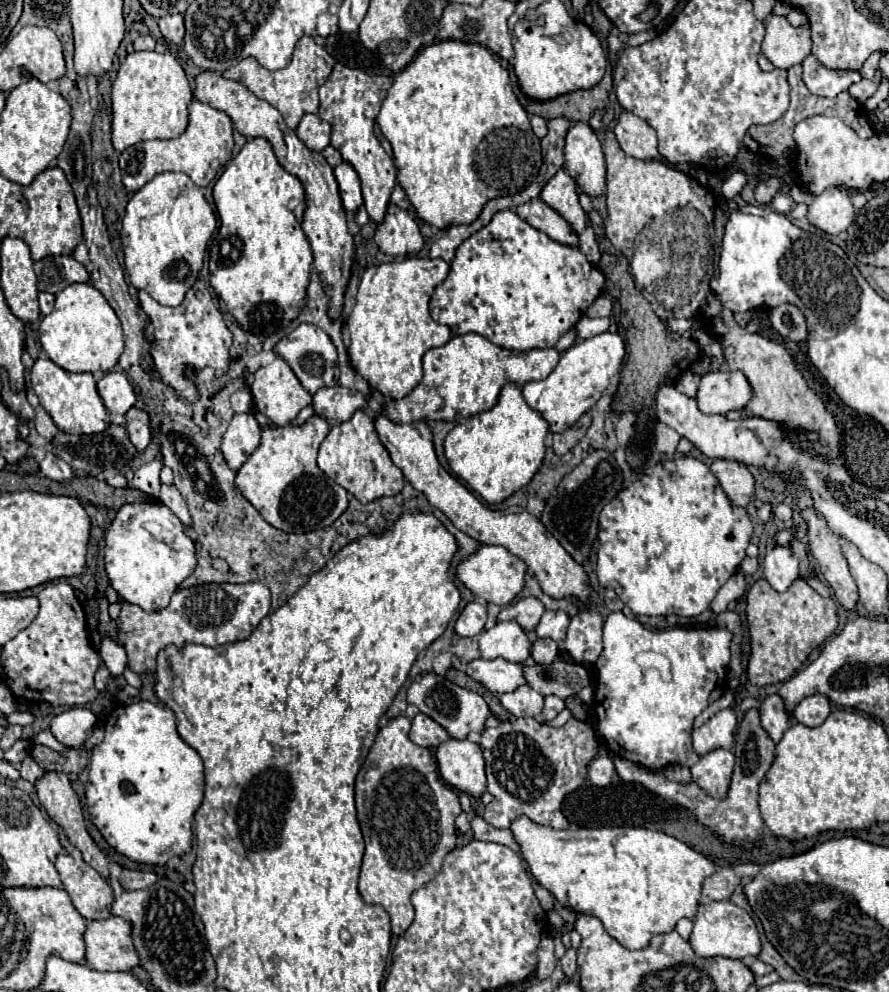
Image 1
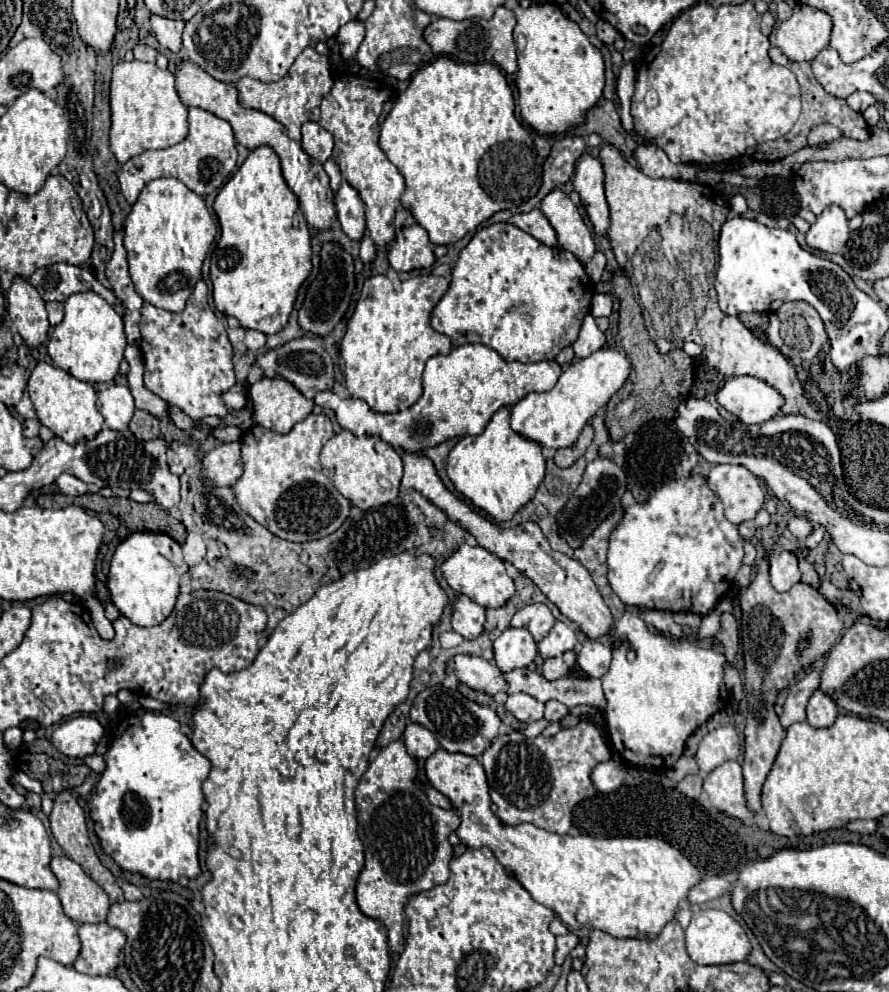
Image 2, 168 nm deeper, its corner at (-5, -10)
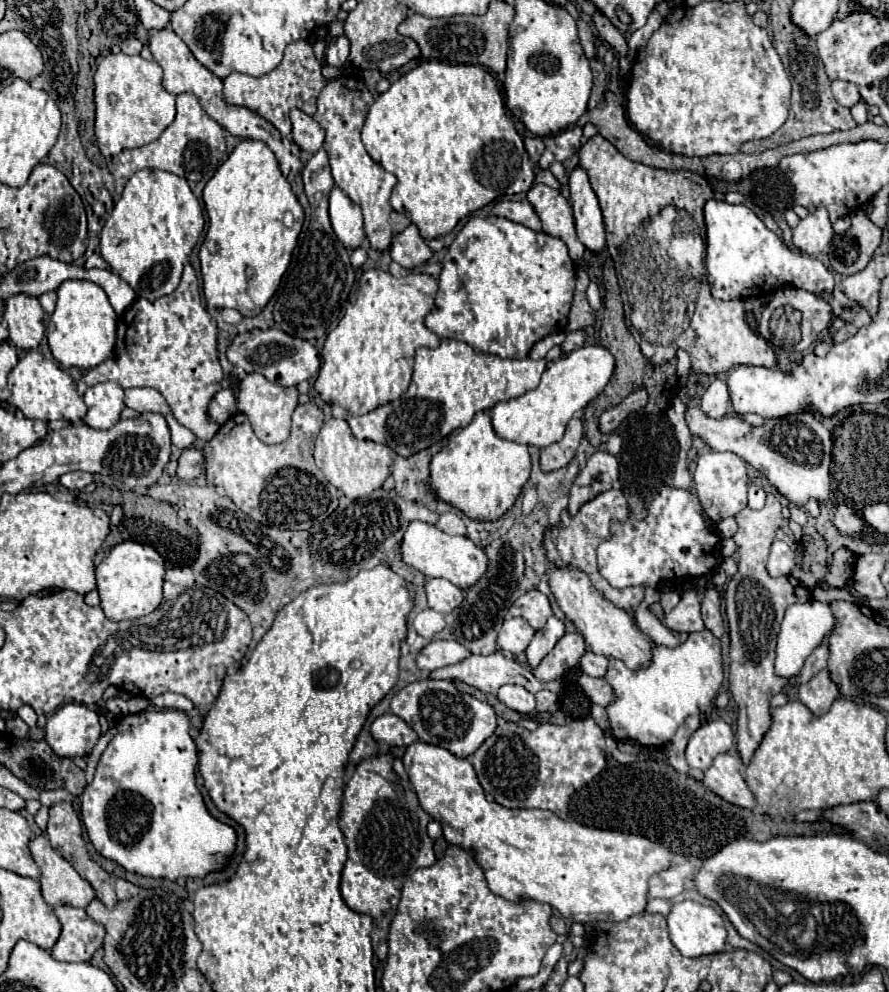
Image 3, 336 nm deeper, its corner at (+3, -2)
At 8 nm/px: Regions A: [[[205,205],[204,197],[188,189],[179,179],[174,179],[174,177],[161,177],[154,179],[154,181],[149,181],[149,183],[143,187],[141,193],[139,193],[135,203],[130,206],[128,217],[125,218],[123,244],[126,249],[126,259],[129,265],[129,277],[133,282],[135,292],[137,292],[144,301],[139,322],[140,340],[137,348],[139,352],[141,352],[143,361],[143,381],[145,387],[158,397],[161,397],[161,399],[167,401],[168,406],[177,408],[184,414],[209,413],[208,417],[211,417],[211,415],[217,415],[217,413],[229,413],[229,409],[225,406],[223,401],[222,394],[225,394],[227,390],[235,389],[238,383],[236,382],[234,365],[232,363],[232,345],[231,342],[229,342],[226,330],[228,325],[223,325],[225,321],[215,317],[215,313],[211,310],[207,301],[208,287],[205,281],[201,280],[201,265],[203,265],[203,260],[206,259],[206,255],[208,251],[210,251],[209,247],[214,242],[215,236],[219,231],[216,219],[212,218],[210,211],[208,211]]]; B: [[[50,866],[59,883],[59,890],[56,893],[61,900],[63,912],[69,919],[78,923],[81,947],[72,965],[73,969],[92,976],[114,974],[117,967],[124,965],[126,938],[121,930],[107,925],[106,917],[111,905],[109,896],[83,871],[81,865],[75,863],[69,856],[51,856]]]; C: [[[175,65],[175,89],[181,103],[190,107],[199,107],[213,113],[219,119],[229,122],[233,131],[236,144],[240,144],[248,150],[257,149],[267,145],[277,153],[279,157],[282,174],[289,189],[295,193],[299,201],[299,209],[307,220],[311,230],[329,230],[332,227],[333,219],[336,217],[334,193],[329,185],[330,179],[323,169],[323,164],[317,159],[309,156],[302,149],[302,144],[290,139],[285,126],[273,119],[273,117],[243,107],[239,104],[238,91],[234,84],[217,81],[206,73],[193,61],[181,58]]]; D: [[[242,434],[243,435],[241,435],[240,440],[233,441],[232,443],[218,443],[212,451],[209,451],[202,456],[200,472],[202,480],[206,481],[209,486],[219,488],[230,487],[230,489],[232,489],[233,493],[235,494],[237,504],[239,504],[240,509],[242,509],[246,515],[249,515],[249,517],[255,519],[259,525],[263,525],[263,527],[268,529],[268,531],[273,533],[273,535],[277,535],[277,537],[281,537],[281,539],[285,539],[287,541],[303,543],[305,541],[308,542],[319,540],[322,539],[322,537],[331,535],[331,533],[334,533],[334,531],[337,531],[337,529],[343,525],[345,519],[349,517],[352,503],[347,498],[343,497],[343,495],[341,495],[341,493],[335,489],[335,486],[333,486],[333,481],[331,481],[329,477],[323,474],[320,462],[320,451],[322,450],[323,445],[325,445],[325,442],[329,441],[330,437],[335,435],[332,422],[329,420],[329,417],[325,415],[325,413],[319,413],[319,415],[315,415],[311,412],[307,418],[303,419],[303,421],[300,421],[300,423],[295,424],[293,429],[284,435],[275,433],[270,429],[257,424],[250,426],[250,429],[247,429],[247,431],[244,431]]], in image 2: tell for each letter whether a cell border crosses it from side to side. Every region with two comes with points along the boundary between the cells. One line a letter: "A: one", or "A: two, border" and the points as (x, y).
A: two, border (200, 280), (192, 287), (184, 307), (178, 312), (169, 311), (146, 301), (144, 302)
B: two, border (105, 922), (82, 922), (78, 924)
C: one
D: two, border (240, 440), (242, 472), (231, 487)

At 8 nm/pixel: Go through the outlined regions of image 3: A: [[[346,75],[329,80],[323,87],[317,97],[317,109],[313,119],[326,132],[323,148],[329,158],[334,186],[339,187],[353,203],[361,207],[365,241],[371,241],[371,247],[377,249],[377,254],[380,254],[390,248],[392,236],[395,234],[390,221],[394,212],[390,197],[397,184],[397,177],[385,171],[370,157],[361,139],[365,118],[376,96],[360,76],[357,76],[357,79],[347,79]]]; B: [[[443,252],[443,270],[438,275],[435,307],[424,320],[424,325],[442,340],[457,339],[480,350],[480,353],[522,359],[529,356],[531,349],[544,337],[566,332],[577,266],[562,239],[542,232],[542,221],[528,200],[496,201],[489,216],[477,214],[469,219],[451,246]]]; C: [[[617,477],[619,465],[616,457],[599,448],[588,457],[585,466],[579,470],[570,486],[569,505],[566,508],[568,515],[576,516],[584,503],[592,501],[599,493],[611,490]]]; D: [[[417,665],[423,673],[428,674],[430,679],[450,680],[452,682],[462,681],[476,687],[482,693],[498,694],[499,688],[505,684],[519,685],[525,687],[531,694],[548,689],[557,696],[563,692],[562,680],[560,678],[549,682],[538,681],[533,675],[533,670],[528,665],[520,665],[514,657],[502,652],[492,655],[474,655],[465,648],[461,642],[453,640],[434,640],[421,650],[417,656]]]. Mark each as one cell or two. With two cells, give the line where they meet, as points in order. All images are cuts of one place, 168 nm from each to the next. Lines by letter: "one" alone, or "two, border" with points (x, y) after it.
A: one
B: two, border (490, 214), (504, 216), (536, 232), (541, 232)
C: one
D: two, border (472, 654), (457, 664), (448, 664), (435, 668), (428, 674)

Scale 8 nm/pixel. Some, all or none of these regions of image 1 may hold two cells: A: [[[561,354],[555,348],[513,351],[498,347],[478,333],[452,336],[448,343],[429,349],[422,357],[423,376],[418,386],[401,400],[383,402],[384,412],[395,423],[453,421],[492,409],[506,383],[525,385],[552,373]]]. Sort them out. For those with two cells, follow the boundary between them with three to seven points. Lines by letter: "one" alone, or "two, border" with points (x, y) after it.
A: one

